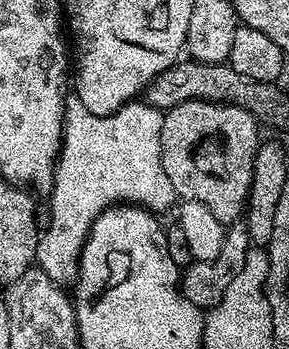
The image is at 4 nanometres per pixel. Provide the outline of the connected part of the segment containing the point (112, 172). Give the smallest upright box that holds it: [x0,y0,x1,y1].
[35,95,178,287]

